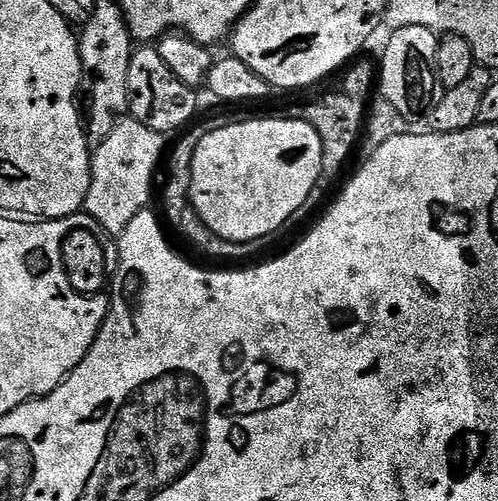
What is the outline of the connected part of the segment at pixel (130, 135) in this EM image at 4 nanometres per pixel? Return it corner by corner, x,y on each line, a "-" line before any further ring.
125,120
114,128
114,132
95,147
92,155
92,179
90,192
84,201
84,210
100,225
105,235
123,234
126,224
138,216
138,212
149,209
152,198
152,177
156,174
156,165
160,162
160,153
164,150
165,135
146,128
146,124
135,120

